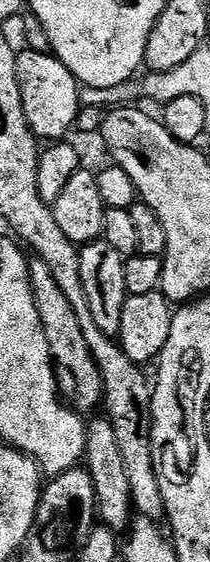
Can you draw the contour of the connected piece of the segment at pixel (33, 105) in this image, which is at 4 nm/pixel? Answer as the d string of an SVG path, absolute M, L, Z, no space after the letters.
M28 49L17 55L17 78L21 88L21 106L25 121L33 136L46 142L57 143L76 126L77 113L82 109L79 82L73 72L52 52L37 53Z

